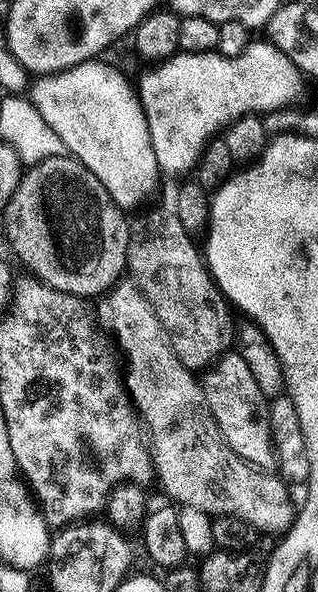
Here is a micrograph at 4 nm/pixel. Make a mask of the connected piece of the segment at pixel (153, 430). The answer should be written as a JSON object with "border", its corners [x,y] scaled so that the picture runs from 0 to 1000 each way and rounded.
{"border":[[[377,473],[349,485],[333,498],[336,512],[324,530],[343,549],[362,556],[387,591],[403,598],[399,639],[393,657],[440,704],[456,709],[456,726],[469,740],[475,784],[487,789],[487,807],[513,819],[541,850],[594,858],[632,858],[632,865],[686,872],[717,868],[745,872],[777,883],[780,890],[830,895],[840,902],[887,905],[928,878],[931,856],[915,856],[915,834],[906,816],[862,799],[786,787],[758,770],[745,770],[708,750],[664,693],[638,672],[638,654],[629,640],[544,595],[525,564],[506,554],[462,502],[437,492],[412,473]]]}

